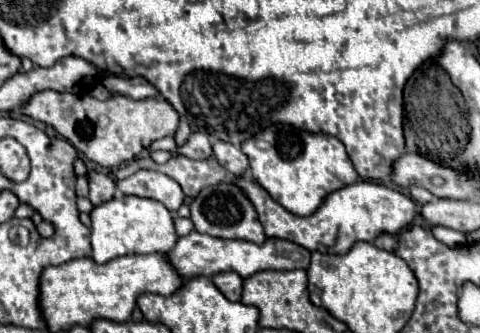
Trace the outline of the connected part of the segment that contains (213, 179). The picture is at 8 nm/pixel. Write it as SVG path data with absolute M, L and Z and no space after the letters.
M176 154L172 160L168 160L166 164L156 164L152 158L136 158L132 160L132 174L148 168L148 170L156 170L162 172L170 178L174 178L182 192L190 198L198 196L202 188L218 184L222 180L226 180L226 170L216 162L216 158L208 158L208 160L190 160L186 156Z

